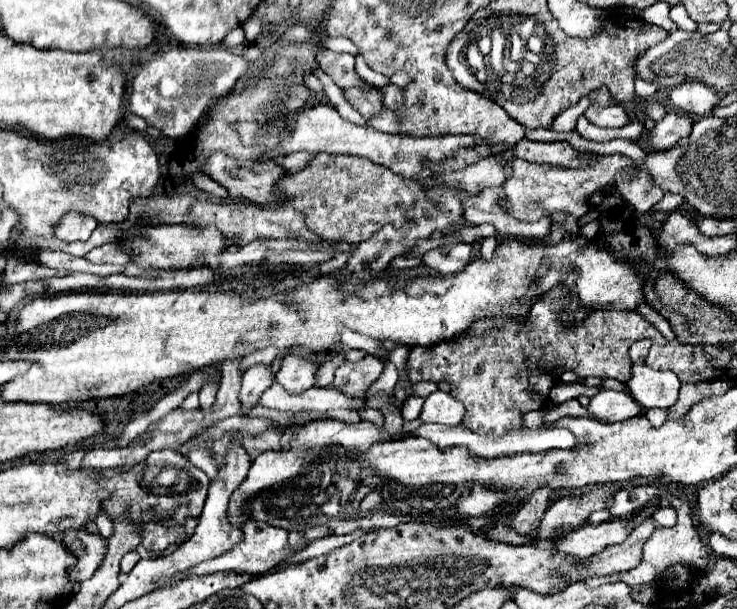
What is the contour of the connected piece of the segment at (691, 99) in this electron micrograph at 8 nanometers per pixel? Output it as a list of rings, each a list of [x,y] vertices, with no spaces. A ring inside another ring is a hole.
[[[683,82],[669,92],[669,106],[679,110],[681,114],[691,114],[691,116],[709,114],[709,110],[713,110],[719,100],[721,96],[717,96],[717,92],[697,82]]]

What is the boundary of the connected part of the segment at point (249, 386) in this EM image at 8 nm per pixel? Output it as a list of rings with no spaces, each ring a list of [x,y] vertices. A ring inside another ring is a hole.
[[[255,364],[245,370],[243,380],[245,382],[241,386],[239,400],[241,400],[243,412],[247,412],[257,404],[257,396],[261,396],[261,392],[265,392],[265,388],[269,388],[273,384],[275,372],[271,370],[269,364]]]

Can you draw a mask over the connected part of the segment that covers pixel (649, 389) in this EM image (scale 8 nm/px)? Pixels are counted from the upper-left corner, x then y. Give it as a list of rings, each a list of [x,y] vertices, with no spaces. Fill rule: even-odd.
[[[645,362],[631,364],[631,378],[625,384],[643,408],[671,408],[681,386],[677,374],[653,370]]]

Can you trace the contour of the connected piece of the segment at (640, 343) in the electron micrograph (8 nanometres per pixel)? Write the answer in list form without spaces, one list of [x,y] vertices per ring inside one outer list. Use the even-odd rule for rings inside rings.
[[[637,340],[637,342],[631,344],[631,348],[629,348],[629,356],[631,356],[633,360],[645,360],[649,346],[651,346],[651,340]]]

